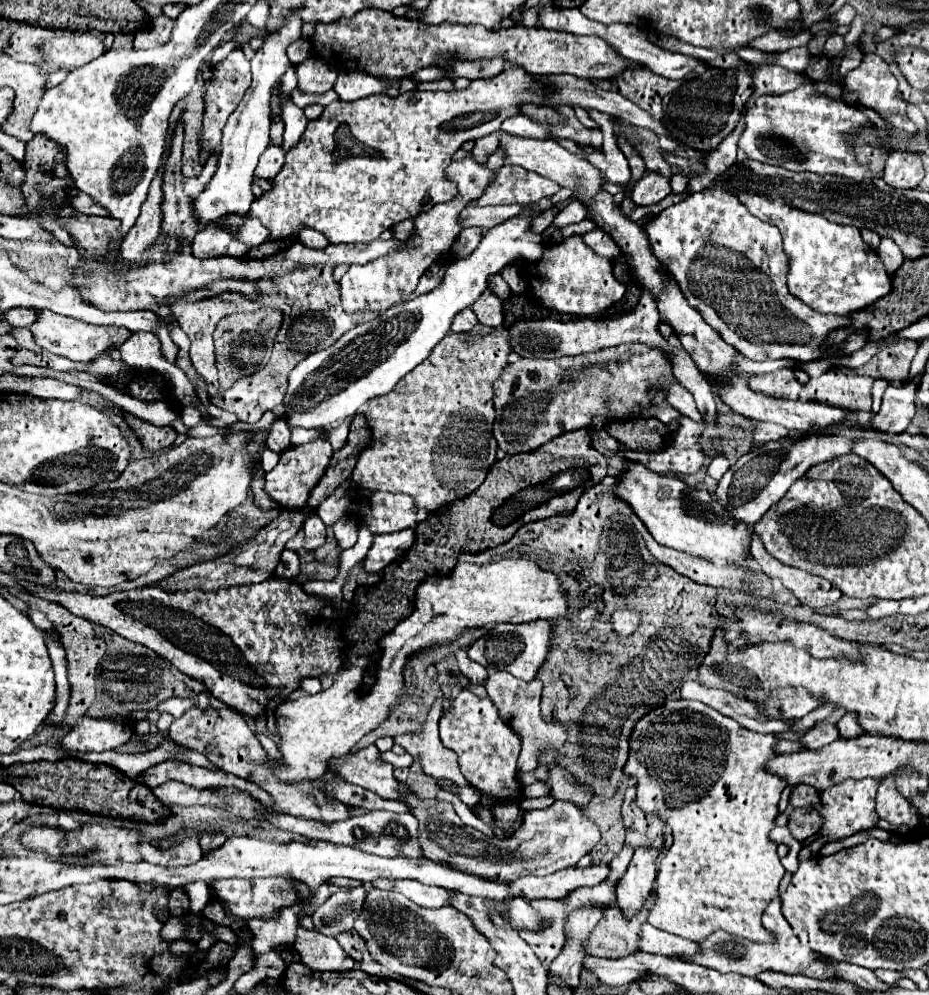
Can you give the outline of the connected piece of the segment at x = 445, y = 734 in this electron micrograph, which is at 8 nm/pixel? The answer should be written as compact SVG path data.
M463 686L451 704L451 710L439 720L439 734L441 742L457 752L461 772L473 788L497 798L499 802L521 802L521 784L517 780L517 758L521 752L521 742L511 732L511 728L501 722L491 700L483 702L467 686Z

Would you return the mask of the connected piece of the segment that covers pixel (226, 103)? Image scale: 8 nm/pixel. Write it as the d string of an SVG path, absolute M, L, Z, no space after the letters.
M233 50L223 62L215 64L211 72L213 72L213 82L211 82L209 90L205 92L205 116L203 116L203 128L201 128L201 146L205 152L219 152L221 150L221 130L223 130L229 114L237 108L245 90L251 84L251 66L241 50Z

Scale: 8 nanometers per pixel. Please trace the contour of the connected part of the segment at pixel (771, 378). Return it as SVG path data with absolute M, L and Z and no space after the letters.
M789 368L775 370L769 374L757 374L755 378L751 378L749 386L757 394L767 394L769 398L783 398L783 400L799 400L803 388Z

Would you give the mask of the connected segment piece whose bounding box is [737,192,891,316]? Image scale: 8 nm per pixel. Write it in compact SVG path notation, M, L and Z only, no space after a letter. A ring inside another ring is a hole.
M737 192L737 198L751 214L781 230L785 252L789 256L789 292L813 310L847 316L891 292L891 274L885 270L877 252L863 242L859 228L835 224L821 214L811 214L753 192Z

